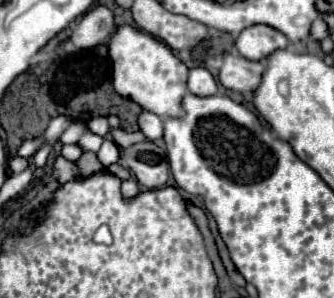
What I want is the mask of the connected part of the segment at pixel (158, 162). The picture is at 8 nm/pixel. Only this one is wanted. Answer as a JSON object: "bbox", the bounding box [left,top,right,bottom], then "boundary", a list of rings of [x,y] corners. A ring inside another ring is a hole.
{"bbox":[122,141,168,189],"boundary":[[[142,141],[122,149],[124,165],[136,175],[144,189],[160,189],[168,181],[168,159],[166,151],[152,141]]]}

